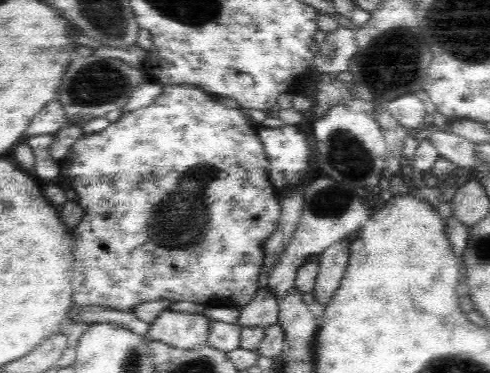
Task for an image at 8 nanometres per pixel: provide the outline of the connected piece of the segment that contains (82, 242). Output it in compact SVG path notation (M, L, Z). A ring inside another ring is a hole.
M163 85L164 90L156 102L152 102L150 106L146 108L140 108L140 110L134 110L134 112L124 113L116 122L110 123L108 127L103 129L101 132L92 134L82 134L70 148L70 154L64 156L66 160L66 174L64 174L65 182L76 191L79 198L80 206L84 209L83 219L74 227L74 230L70 230L70 235L74 244L72 244L72 255L74 255L74 266L72 269L72 288L74 288L74 298L72 298L72 308L78 308L78 306L108 306L109 308L116 308L117 310L122 310L124 312L133 313L133 308L142 302L150 302L152 300L168 299L172 302L186 300L188 302L196 302L198 304L205 304L206 308L212 307L234 307L242 308L248 304L255 297L259 288L256 285L258 282L258 276L260 276L260 271L263 268L263 258L264 258L264 243L268 240L268 237L277 229L278 222L281 215L281 199L279 192L276 192L275 186L270 182L268 177L268 155L264 152L264 145L258 137L256 130L258 124L255 124L252 120L249 120L243 113L241 108L226 108L218 102L214 95L197 88L192 85Z

